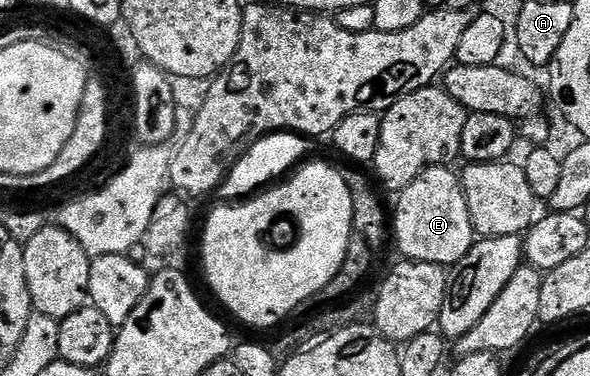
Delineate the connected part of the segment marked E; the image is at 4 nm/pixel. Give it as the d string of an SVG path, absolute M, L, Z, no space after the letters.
M443 165L421 171L397 196L398 208L392 211L392 239L398 242L405 258L414 263L437 263L449 268L458 264L476 242L461 178L450 169Z

